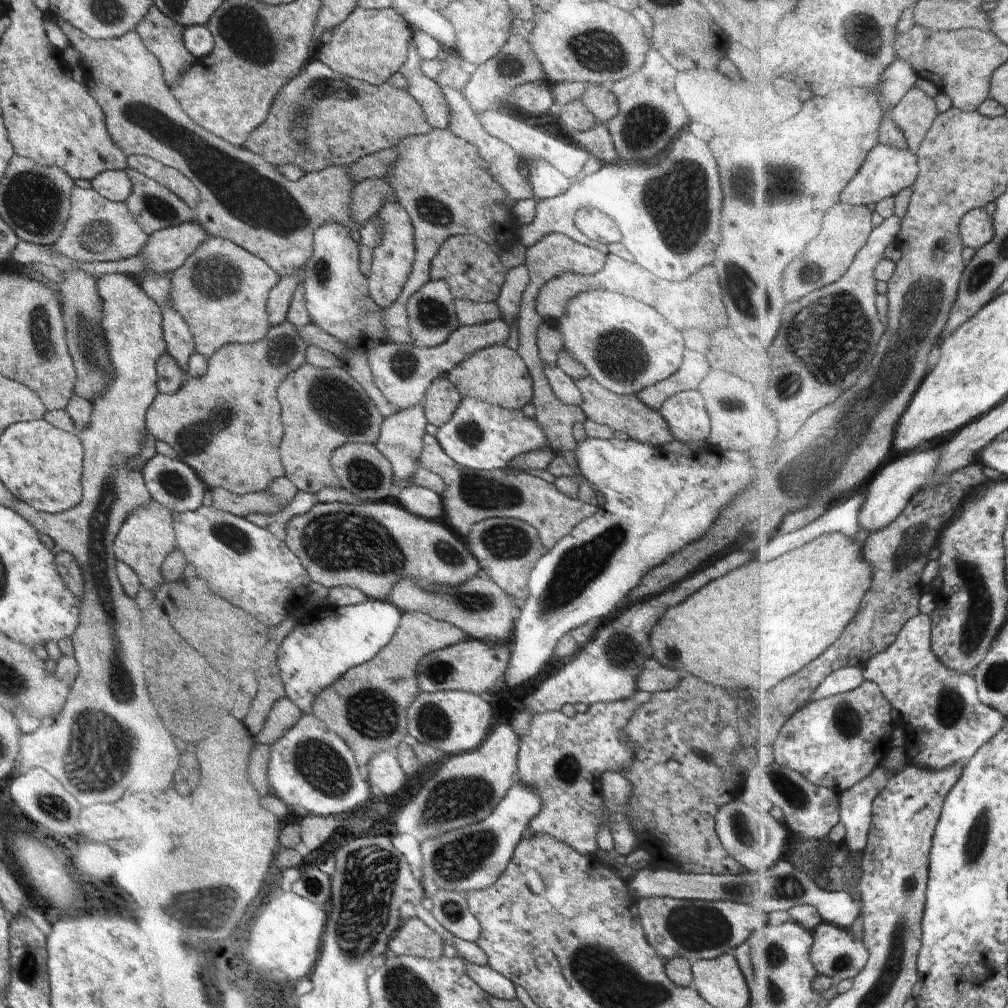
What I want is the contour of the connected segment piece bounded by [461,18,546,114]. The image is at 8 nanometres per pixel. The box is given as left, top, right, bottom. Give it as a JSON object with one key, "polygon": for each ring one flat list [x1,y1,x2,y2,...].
{"polygon":[[515,18,509,30,508,40,502,50,470,74,470,80,461,90,461,93,476,114,484,111,510,110,507,100,513,88,526,83,546,80,545,70,534,54,533,46,526,39,528,34,532,32,534,25,533,21,523,21]]}

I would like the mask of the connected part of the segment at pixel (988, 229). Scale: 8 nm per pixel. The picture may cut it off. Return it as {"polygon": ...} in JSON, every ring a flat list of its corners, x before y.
{"polygon":[[987,208,970,211,962,219,961,235,965,246,972,247,977,251,980,250,997,238,994,216]]}

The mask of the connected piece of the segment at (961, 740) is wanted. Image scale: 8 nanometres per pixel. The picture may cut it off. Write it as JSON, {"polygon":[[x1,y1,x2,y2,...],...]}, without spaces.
{"polygon":[[921,613,910,620,897,642,888,651,871,658,870,662,864,666,864,670,867,680,877,682,885,695,889,697,890,702,903,715,903,719,914,727,913,733,908,736,906,742,907,755,911,762,924,769,945,771,960,763,967,765,977,752,1005,727,1007,716,981,699,975,675,963,675,953,671,934,652,931,615]]}

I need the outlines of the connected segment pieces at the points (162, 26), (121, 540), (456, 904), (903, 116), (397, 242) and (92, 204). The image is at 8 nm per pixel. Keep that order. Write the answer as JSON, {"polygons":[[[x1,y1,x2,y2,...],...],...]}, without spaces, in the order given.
{"polygons":[[[155,4,149,8,146,16,135,28,148,52,161,64,163,77,169,89,178,84,182,75,197,62,197,58,185,47,184,29,181,24,162,14]],[[152,499,135,508,121,523,113,542,115,557,125,562,138,575,142,587,149,591,155,590,165,581,160,572,162,562,177,548,173,512]],[[438,890,432,898,432,914,450,934,475,943,480,936,480,923,469,911,464,895,456,891]],[[916,86,893,110,894,120,901,126,909,140,909,148,919,154,922,143,940,115,938,103,925,90]],[[386,201,375,215,381,230,381,243,373,250,370,272,367,274,369,295,382,309,398,298,406,284,415,259,414,229,406,209,398,201]],[[72,184,69,219,66,221,62,236,50,247,58,254,63,254,76,262,104,263,140,255,148,237,125,202,108,200,93,188,83,189]]]}

